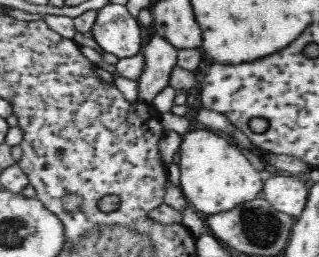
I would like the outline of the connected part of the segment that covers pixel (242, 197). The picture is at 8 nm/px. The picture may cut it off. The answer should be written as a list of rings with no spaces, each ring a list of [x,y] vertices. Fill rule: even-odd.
[[[206,129],[183,135],[180,153],[180,181],[182,193],[199,212],[211,216],[233,210],[245,202],[263,196],[264,175],[259,165],[238,146]]]

